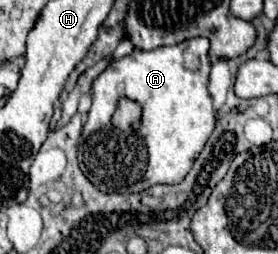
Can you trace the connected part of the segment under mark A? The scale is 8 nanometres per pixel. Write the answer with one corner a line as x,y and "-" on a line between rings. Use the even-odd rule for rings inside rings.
204,37
186,39
172,47
152,51
134,49
110,65
92,83
92,107
88,111
78,161
88,181
102,193
140,193
158,184
178,184
190,171
194,159
204,149
216,125
216,109
208,95
208,59
210,43
-
122,97
142,107
140,127
136,135
102,135
102,127
110,125
116,105
-
142,145
148,145
148,161
144,165

